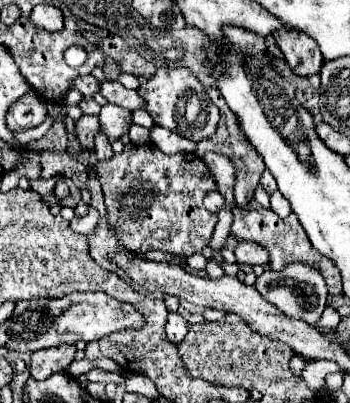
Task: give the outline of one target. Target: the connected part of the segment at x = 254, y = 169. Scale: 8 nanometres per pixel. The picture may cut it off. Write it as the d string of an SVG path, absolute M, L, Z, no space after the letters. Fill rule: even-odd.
M208 89L208 97L220 107L220 113L222 113L222 117L220 117L220 127L218 127L218 131L214 133L214 137L208 137L208 139L204 139L204 141L198 143L196 153L202 157L206 151L216 151L216 153L228 155L228 157L234 161L234 165L236 165L234 199L236 199L236 205L244 209L244 207L248 207L248 203L254 199L254 191L256 191L256 187L260 185L260 177L262 177L266 165L264 165L264 161L254 153L254 147L242 137L242 129L238 129L238 119L234 117L234 111L226 105L224 97L220 97L220 91L218 91L218 89Z

